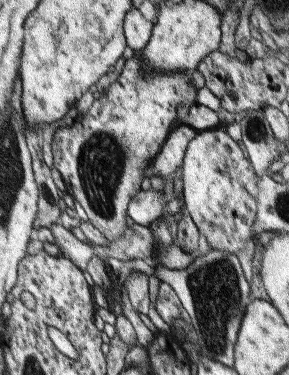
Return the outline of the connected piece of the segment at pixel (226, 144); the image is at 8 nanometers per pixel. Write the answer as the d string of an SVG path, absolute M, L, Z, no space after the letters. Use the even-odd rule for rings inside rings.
M220 126L196 132L186 146L180 169L184 212L190 216L211 249L236 256L246 241L254 237L250 228L257 212L258 175L253 167L244 159L236 142Z

